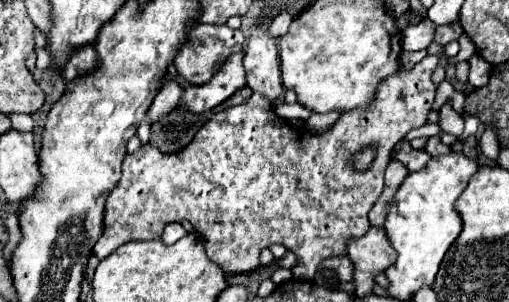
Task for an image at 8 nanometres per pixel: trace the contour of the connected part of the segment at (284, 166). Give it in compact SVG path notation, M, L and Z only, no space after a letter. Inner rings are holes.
M426 55L414 69L400 69L394 77L384 79L380 93L376 93L376 99L366 111L344 111L338 121L320 135L310 135L308 131L288 125L276 115L274 105L264 95L252 93L246 103L216 113L182 151L168 155L150 143L142 145L136 153L128 153L124 157L122 179L108 195L104 233L94 245L94 255L104 259L128 241L158 239L162 237L162 231L168 223L188 219L202 239L208 259L220 265L224 273L254 271L260 265L260 251L280 243L298 257L296 265L292 267L294 277L312 279L320 259L344 255L348 239L362 237L368 231L370 223L366 215L384 189L384 169L392 159L394 145L404 139L410 129L426 123L436 95L436 87L430 79L436 65L438 57ZM368 143L376 143L378 155L366 173L356 173L350 167L350 159Z

